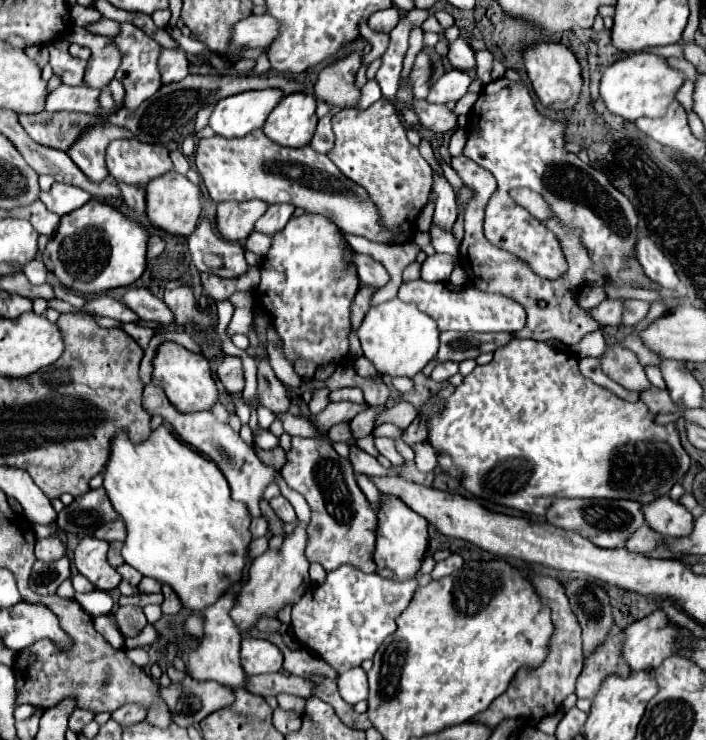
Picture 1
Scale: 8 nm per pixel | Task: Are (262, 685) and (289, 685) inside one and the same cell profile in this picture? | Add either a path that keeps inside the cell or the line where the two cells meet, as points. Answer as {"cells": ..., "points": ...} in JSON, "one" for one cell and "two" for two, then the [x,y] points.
{"cells":"one","points":[[272,676],[279,680]]}

